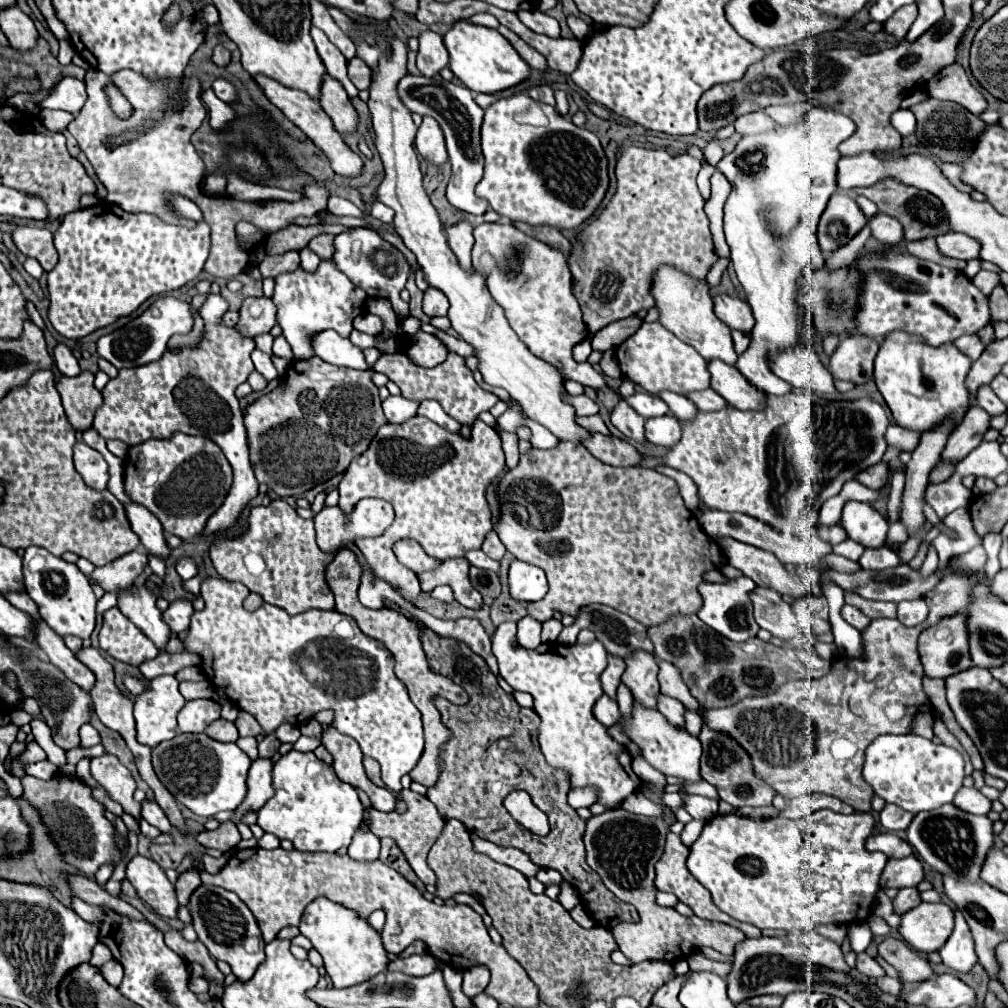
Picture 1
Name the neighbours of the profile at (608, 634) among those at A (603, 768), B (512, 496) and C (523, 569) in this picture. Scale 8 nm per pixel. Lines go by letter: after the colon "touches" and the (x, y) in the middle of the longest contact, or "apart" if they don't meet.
A: touches (603, 645)
B: touches (615, 610)
C: apart

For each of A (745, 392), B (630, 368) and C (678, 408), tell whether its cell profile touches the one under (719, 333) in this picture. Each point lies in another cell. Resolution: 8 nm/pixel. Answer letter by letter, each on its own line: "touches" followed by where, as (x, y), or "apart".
A: touches (722, 361)
B: touches (682, 340)
C: apart

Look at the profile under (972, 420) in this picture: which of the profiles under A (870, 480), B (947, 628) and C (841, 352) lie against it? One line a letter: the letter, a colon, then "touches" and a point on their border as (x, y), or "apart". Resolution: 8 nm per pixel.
A: apart
B: apart
C: apart

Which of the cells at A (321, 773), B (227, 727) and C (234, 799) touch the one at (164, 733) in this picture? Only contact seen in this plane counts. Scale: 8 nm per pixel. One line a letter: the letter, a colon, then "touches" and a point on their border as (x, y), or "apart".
A: apart
B: apart
C: touches (165, 740)

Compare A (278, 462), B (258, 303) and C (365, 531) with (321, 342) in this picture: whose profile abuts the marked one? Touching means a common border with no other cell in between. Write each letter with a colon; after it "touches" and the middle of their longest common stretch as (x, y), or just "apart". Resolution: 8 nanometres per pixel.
A: touches (338, 364)
B: apart
C: apart

